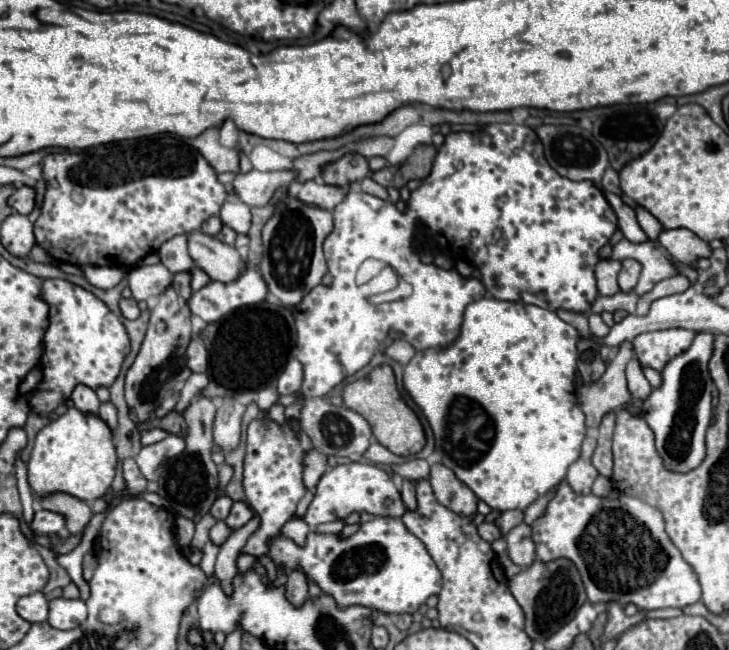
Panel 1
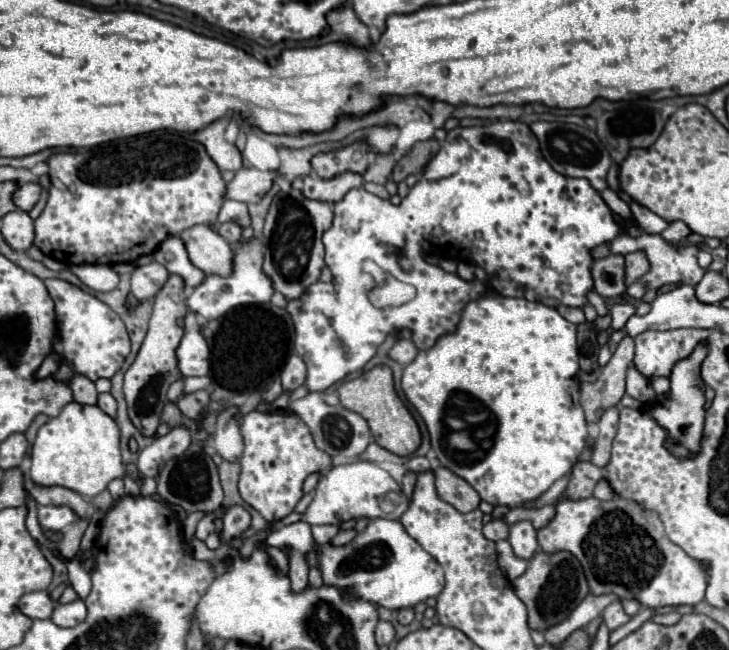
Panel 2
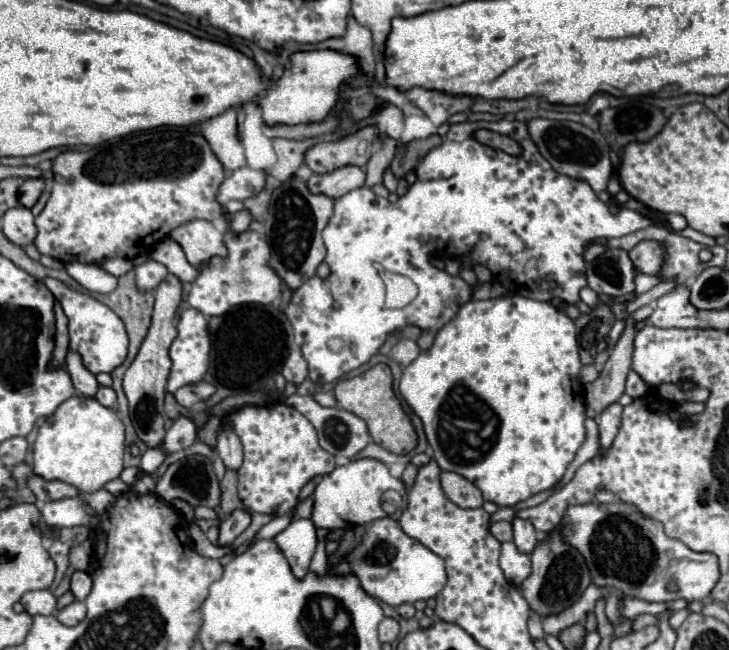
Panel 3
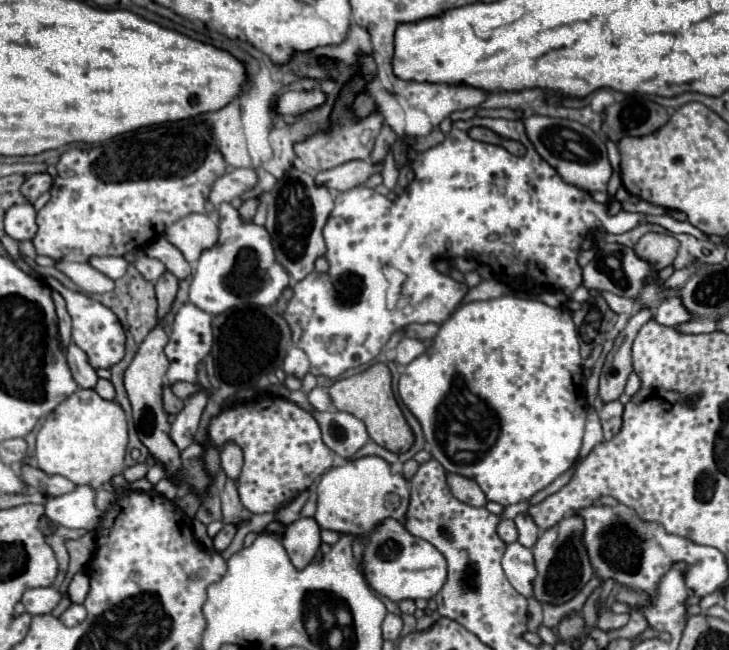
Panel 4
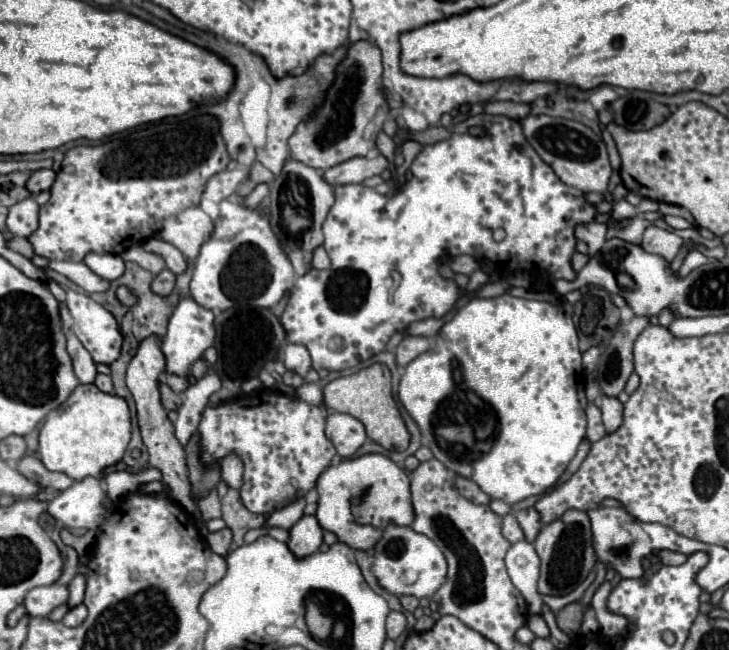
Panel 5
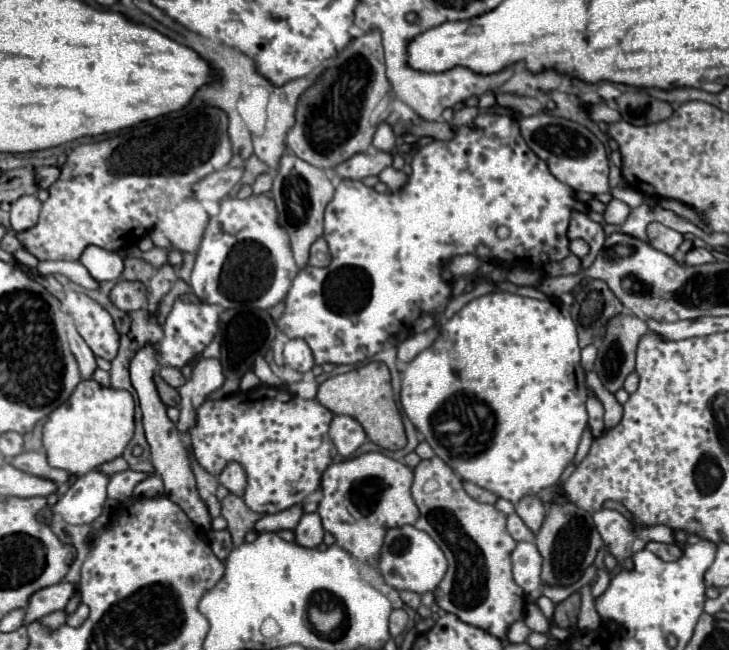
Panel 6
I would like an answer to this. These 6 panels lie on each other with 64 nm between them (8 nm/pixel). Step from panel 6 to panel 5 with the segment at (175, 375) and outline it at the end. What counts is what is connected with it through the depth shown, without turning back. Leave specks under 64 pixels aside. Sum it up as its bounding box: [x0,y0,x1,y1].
[164,372,188,392]

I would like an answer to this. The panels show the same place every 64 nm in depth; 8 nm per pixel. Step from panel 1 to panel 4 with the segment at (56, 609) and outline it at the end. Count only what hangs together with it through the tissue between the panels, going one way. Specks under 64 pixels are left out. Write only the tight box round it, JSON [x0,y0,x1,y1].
[60,604,86,626]

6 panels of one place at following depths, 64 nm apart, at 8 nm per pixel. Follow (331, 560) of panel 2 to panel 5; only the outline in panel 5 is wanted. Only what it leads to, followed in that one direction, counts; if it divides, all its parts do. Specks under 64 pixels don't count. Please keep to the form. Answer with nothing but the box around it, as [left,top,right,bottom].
[372,526,446,598]

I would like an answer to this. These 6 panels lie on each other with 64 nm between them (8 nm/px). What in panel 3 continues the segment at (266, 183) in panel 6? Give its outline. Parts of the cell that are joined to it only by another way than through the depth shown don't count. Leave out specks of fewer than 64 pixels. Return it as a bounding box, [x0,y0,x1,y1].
[230,210,252,232]

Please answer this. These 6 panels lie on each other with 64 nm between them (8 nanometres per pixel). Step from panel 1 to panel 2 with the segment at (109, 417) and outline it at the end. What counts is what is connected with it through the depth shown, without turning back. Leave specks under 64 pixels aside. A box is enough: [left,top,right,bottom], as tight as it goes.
[98,392,116,416]

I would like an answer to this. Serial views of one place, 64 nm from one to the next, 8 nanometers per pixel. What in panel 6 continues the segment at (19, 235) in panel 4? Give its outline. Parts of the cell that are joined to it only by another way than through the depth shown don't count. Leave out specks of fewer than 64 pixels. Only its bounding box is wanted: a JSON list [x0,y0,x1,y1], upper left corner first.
[10,196,42,232]

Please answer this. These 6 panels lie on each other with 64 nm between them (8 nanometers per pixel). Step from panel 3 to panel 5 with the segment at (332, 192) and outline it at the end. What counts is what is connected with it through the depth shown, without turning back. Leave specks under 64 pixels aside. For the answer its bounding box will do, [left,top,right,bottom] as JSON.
[324,154,388,184]

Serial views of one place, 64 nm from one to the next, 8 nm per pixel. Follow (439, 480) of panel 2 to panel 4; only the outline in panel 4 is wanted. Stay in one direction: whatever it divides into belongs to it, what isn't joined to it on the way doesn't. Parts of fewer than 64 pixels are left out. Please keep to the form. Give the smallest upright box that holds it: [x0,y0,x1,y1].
[448,474,488,506]

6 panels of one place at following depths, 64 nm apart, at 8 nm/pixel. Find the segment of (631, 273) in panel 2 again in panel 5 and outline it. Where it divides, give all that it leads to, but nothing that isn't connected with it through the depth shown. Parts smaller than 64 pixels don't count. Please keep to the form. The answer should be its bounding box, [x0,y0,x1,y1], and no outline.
[640,226,684,262]

